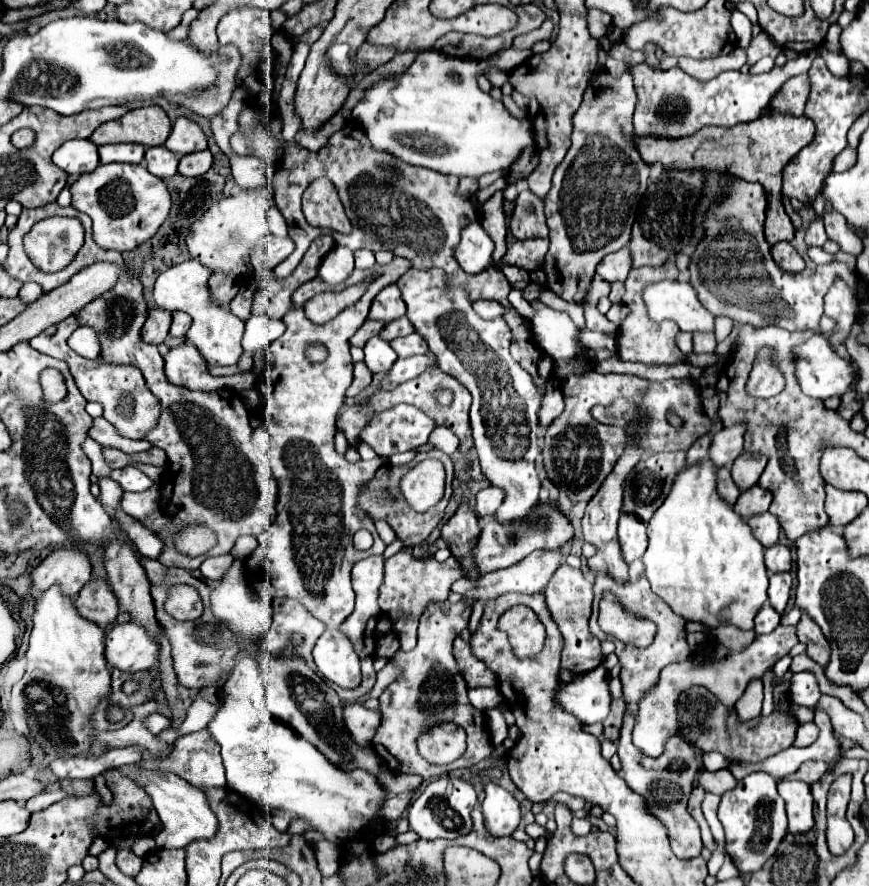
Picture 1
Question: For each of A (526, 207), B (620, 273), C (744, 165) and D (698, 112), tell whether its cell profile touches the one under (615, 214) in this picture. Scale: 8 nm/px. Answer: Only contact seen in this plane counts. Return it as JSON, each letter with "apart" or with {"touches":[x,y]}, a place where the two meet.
{"A":{"touches":[545,218]},"B":{"touches":[606,255]},"C":{"touches":[637,149]},"D":{"touches":[635,99]}}

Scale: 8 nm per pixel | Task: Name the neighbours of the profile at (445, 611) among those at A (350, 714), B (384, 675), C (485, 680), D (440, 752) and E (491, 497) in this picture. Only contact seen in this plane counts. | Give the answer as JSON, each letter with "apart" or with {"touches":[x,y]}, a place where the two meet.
{"A":{"touches":[376,729]},"B":{"touches":[394,679]},"C":{"touches":[455,663]},"D":{"touches":[435,724]},"E":"apart"}

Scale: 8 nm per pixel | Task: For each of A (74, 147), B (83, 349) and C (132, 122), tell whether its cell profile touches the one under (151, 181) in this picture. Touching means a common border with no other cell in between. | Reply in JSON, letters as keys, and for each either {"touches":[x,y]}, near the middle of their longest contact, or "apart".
{"A":{"touches":[90,172]},"B":"apart","C":"apart"}

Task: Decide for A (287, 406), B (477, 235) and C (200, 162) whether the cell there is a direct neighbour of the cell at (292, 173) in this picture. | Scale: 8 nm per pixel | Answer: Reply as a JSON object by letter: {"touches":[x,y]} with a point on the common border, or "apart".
{"A":{"touches":[406,258]},"B":{"touches":[456,259]},"C":"apart"}

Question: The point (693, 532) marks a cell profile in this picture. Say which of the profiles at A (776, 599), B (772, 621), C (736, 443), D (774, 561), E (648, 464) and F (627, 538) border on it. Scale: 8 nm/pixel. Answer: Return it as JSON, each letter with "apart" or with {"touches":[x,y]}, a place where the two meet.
{"A":{"touches":[767,587]},"B":{"touches":[756,613]},"C":{"touches":[711,462]},"D":{"touches":[763,561]},"E":{"touches":[666,495]},"F":{"touches":[647,541]}}

